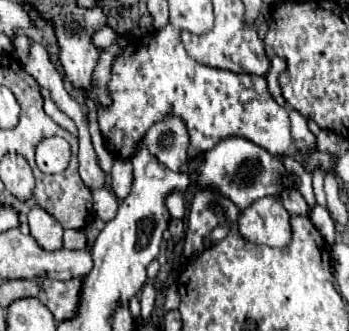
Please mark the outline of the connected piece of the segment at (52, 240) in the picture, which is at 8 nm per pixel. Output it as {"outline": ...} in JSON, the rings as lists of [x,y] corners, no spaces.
{"outline":[[[33,207],[29,211],[29,229],[31,229],[31,237],[45,251],[55,251],[63,247],[63,227],[41,207]]]}

